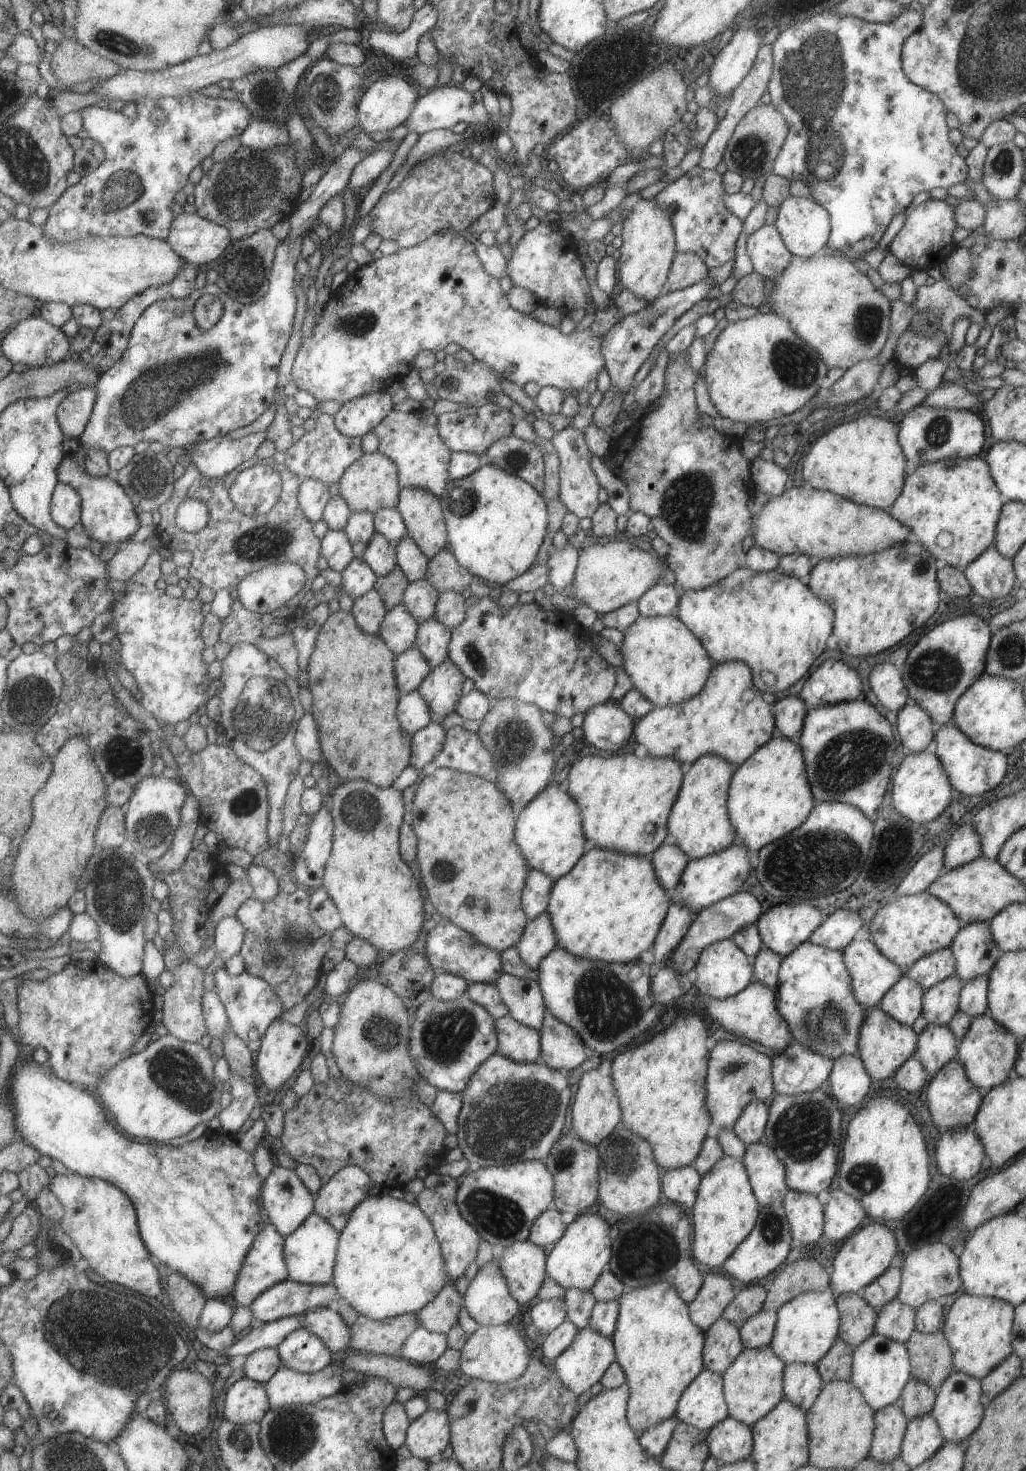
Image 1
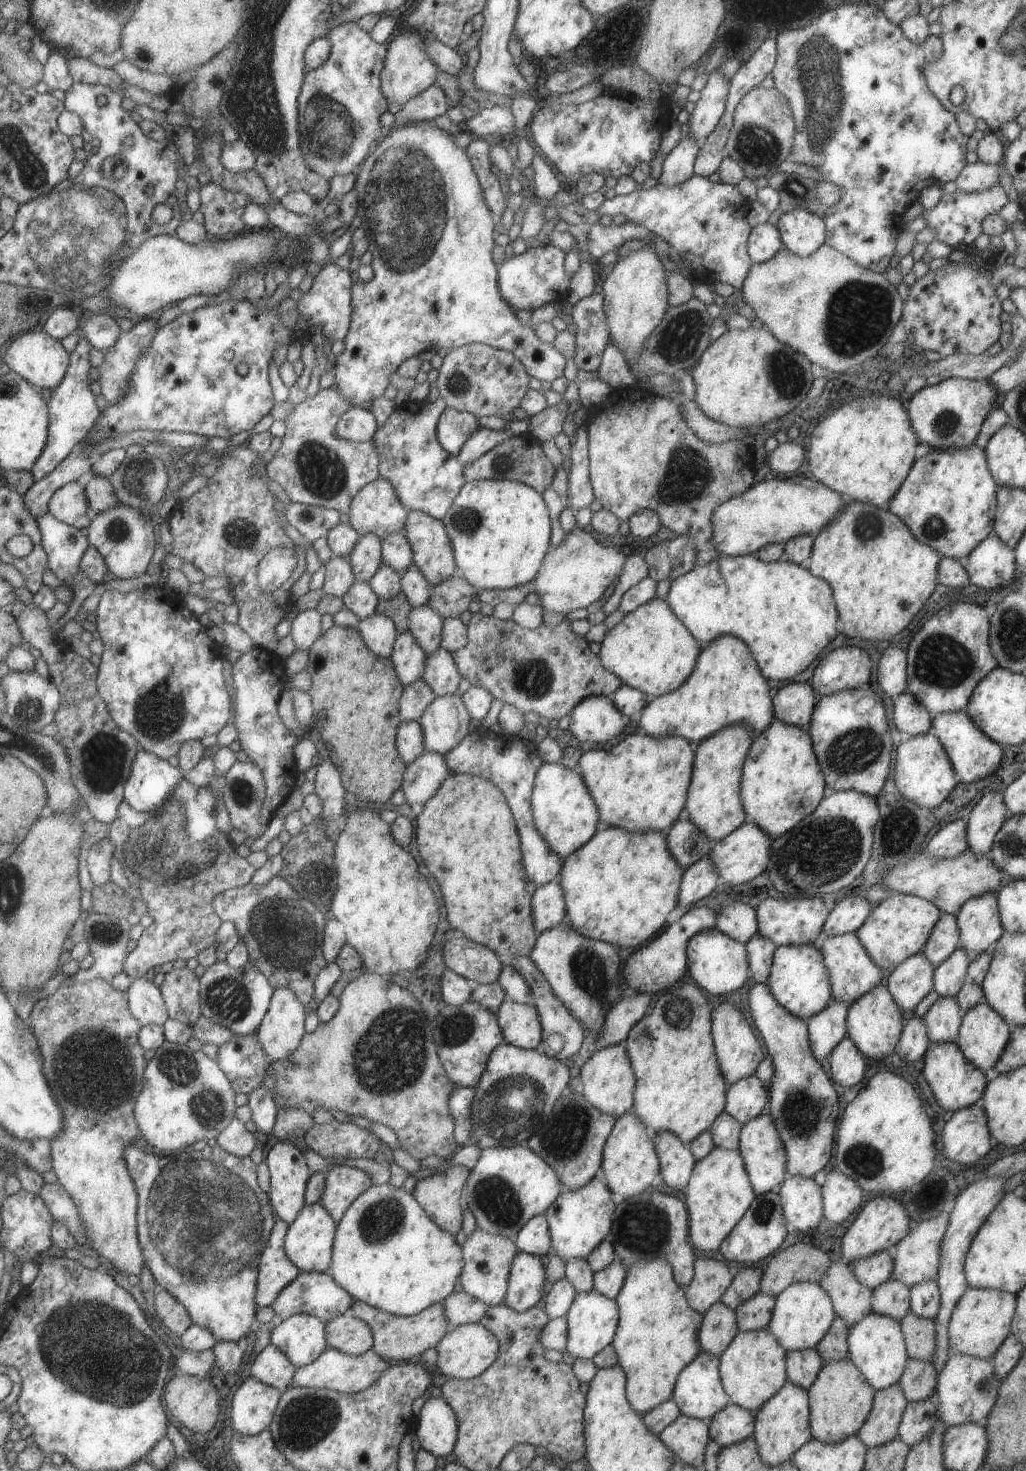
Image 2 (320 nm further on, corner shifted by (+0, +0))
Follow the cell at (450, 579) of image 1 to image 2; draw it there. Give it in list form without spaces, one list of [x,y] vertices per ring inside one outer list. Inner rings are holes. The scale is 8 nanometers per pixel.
[[[456,573],[432,587],[431,596],[426,604],[442,620],[458,617],[467,610],[469,602],[475,599],[474,589],[459,573]]]

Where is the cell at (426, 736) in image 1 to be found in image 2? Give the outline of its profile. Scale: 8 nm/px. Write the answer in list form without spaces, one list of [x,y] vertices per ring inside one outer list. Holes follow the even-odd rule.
[[[426,751],[425,754],[419,755],[406,765],[402,776],[400,789],[405,803],[409,806],[423,806],[437,792],[448,774],[445,759],[440,754]]]

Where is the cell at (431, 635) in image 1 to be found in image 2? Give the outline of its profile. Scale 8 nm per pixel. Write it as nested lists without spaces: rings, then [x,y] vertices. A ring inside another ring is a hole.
[[[440,646],[426,658],[422,679],[431,689],[434,698],[458,693],[460,678],[452,654],[447,649]]]

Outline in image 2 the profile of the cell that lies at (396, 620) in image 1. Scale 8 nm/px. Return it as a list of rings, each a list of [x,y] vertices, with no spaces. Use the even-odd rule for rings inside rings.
[[[408,630],[397,634],[389,659],[403,687],[422,678],[426,656]]]

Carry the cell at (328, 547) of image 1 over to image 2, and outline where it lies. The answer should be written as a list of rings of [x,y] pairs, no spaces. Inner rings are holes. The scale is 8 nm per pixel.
[[[331,556],[323,566],[324,581],[321,588],[323,594],[341,599],[355,582],[351,567],[345,558],[336,556]]]

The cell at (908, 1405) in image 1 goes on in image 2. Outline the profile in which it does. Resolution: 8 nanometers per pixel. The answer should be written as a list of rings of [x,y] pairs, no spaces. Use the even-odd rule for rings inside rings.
[[[908,1358],[898,1383],[907,1401],[932,1399],[938,1372],[929,1361]]]

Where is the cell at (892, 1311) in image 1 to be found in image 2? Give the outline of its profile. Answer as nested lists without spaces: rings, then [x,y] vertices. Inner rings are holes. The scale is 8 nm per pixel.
[[[889,1277],[872,1290],[870,1307],[876,1313],[899,1321],[910,1311],[909,1289],[902,1282]]]

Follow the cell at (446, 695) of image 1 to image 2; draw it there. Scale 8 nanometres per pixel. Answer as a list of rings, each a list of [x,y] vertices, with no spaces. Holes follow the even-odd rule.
[[[455,693],[435,697],[416,721],[425,750],[443,756],[468,734],[471,717],[460,695]]]

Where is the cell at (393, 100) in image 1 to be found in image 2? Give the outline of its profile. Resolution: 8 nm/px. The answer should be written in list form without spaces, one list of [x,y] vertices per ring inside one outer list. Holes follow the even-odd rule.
[[[417,29],[403,31],[394,36],[386,47],[386,55],[380,72],[380,89],[386,100],[402,105],[436,82],[438,66],[425,52],[424,36]]]

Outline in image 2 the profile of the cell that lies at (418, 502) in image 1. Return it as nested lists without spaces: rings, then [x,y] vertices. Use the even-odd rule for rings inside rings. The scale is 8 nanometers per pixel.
[[[407,511],[403,534],[411,547],[413,564],[431,585],[458,573],[446,530],[440,520],[419,511]]]

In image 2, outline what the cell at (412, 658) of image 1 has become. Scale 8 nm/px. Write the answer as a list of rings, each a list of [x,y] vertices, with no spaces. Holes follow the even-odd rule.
[[[422,678],[402,687],[402,695],[398,702],[399,718],[403,722],[419,720],[421,713],[433,699],[434,694]]]

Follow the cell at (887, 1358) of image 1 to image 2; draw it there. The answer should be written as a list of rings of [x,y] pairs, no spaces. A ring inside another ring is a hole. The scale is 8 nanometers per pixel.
[[[871,1310],[859,1322],[848,1327],[848,1358],[861,1371],[874,1391],[895,1384],[905,1368],[906,1346],[900,1324],[894,1318]]]

